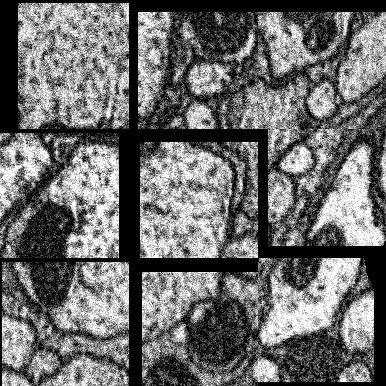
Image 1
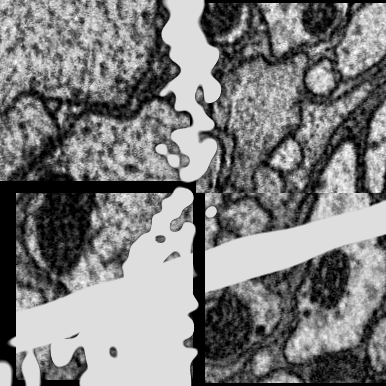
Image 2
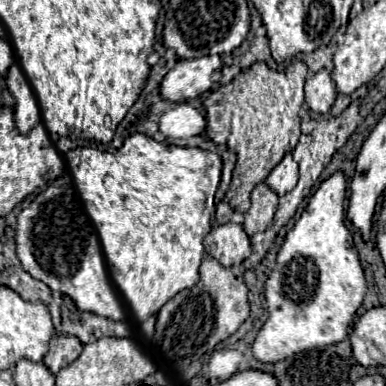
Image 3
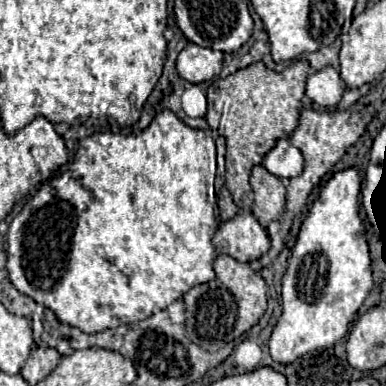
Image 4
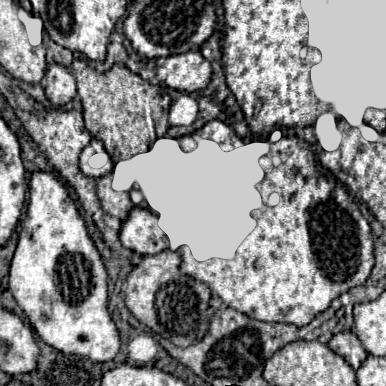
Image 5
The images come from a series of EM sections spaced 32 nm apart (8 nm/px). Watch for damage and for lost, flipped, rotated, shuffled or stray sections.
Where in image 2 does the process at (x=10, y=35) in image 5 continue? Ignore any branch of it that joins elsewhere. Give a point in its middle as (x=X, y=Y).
(x=372, y=31)

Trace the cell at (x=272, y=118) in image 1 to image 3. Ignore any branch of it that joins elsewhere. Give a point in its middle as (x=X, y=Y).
(x=261, y=116)

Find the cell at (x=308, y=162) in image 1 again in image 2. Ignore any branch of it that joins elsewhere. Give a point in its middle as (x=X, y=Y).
(x=287, y=157)

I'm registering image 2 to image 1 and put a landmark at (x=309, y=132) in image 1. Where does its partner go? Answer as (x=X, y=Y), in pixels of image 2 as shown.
(x=297, y=130)

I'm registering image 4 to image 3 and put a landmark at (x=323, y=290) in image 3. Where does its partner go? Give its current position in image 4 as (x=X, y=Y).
(x=331, y=284)

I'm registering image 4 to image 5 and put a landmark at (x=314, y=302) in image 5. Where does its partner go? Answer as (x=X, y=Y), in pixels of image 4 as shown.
(x=73, y=309)

